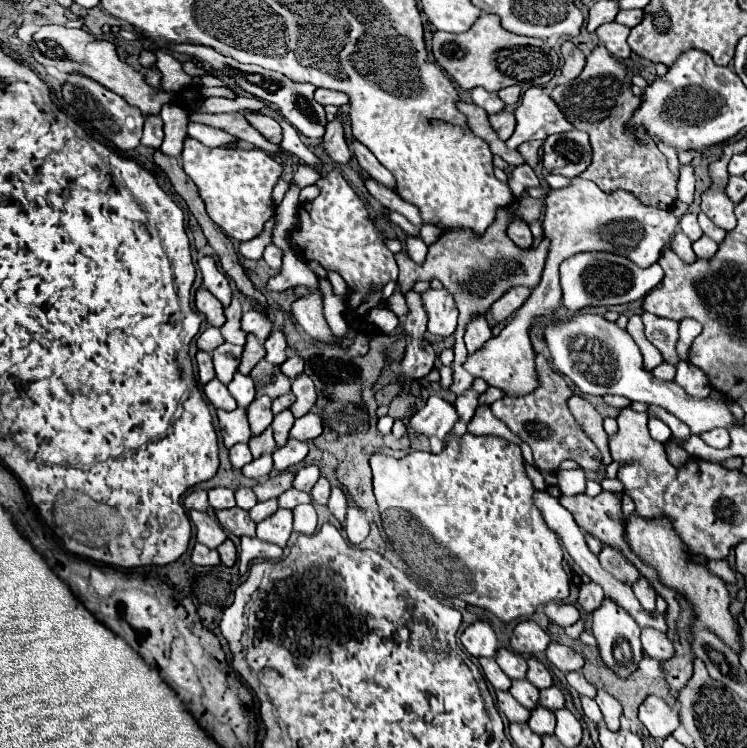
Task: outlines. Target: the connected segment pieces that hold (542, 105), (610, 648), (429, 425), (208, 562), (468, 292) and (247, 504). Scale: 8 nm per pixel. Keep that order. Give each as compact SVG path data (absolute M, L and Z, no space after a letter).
M530 86L524 92L514 116L516 130L506 142L510 150L518 150L518 146L528 140L546 140L550 134L572 130L572 124L564 118L556 102L538 86Z
M604 600L602 606L592 612L592 634L598 640L598 652L600 652L602 662L608 668L612 668L620 678L626 680L636 670L636 664L644 656L642 646L640 646L640 626L612 600Z
M430 396L426 404L408 420L408 426L416 436L436 436L444 440L456 418L456 410L450 402L440 396Z
M196 544L192 548L192 554L190 554L192 562L198 564L198 566L216 566L220 564L220 556L216 550L210 550L210 548L204 548L202 544Z
M496 212L494 224L488 226L484 234L476 234L472 230L446 230L442 236L428 246L428 256L424 264L416 266L418 278L430 282L432 278L438 278L442 286L454 296L456 308L459 311L458 326L454 332L456 344L454 344L453 361L453 384L450 390L456 395L460 395L470 389L474 377L468 373L462 364L465 362L468 351L462 334L464 334L464 324L472 314L484 314L504 292L508 292L514 286L526 286L534 288L540 282L544 260L548 254L548 242L542 242L538 248L518 248L508 236L506 236L506 226L508 226L508 212Z
M240 488L240 490L236 490L234 496L236 496L236 506L242 510L250 510L258 502L252 488Z

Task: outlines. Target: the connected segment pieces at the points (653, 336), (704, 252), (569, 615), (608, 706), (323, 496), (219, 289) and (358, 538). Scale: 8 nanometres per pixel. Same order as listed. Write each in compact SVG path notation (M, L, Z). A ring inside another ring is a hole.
M642 312L642 322L644 322L644 334L646 338L662 352L664 360L670 364L678 362L676 356L676 340L678 340L678 322L670 318L660 318L650 312Z
M702 236L700 240L696 240L696 242L692 244L692 248L694 248L694 252L696 252L696 256L698 256L698 258L708 260L708 258L712 258L712 256L716 254L718 244L716 244L714 240L710 240L708 236Z
M550 602L544 606L544 614L560 628L572 626L580 618L578 608L574 604L568 604L568 602Z
M598 690L596 694L596 704L600 706L600 712L604 716L604 722L606 722L606 728L608 730L618 730L620 728L620 722L618 718L622 716L622 706L616 698L612 698L610 694L606 694L604 690Z
M320 478L320 480L314 484L310 496L312 496L312 502L314 502L314 504L326 504L326 502L328 502L328 496L330 496L330 482L328 482L326 478Z
M204 256L198 260L198 268L202 272L202 286L212 292L222 306L226 308L230 304L232 298L232 290L230 290L230 280L224 276L222 270L216 268L216 260L212 256Z
M348 508L346 522L344 522L344 532L348 536L350 544L360 544L368 536L368 520L364 518L364 512L360 508Z

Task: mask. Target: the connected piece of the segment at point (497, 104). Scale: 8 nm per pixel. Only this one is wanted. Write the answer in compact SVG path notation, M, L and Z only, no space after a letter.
M474 88L472 90L472 102L480 108L484 108L488 114L496 114L500 110L504 110L504 102L492 94L492 92L486 92L484 88Z

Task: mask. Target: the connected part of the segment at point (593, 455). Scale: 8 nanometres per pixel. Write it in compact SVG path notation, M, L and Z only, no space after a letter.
M536 354L534 362L536 362L536 378L538 378L536 390L524 396L504 396L496 400L490 406L492 414L532 448L534 464L540 472L552 472L552 474L558 472L560 462L566 458L576 460L584 470L598 470L600 452L590 442L590 438L580 430L580 426L574 422L566 406L566 400L572 396L572 390L568 388L564 378L550 368L548 360L542 354Z

